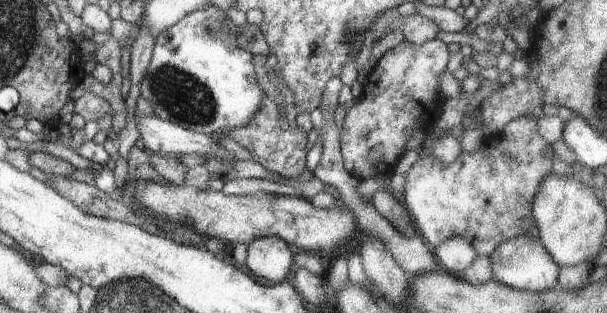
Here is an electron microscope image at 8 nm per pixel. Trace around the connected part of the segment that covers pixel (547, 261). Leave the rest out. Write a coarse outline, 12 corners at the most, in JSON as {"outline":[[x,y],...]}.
{"outline":[[522,235],[490,256],[506,286],[545,291],[561,268],[539,238]]}

